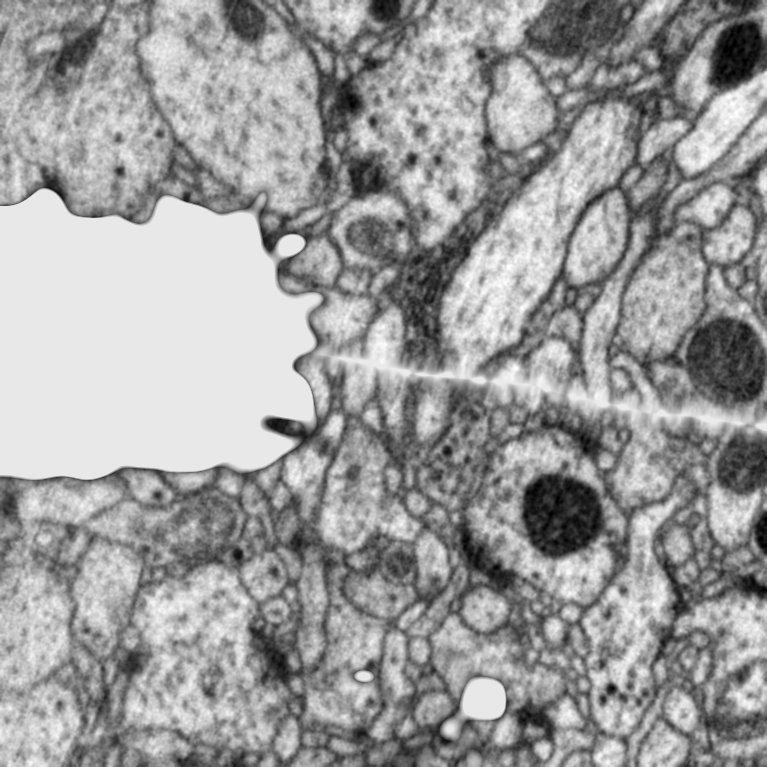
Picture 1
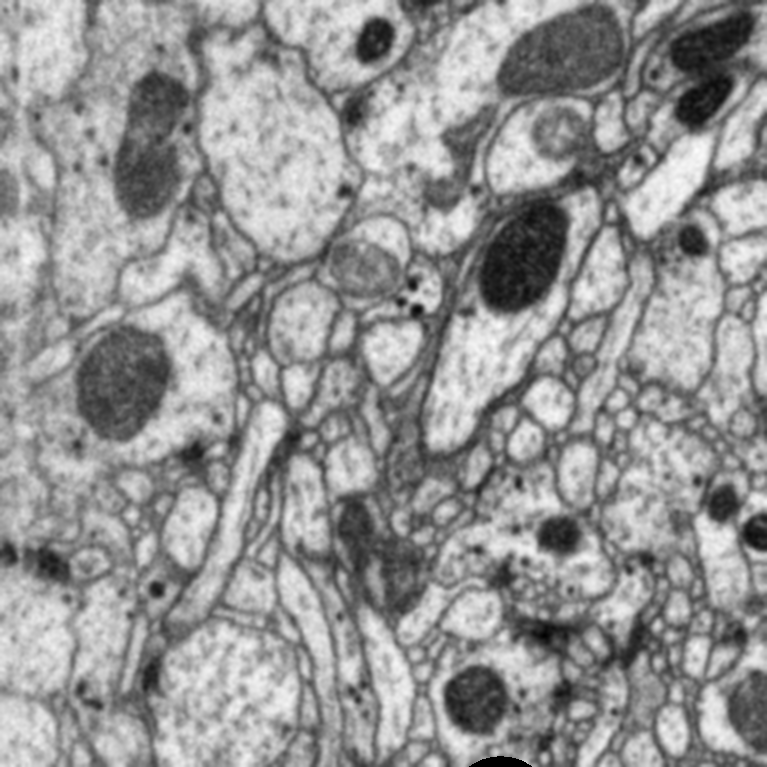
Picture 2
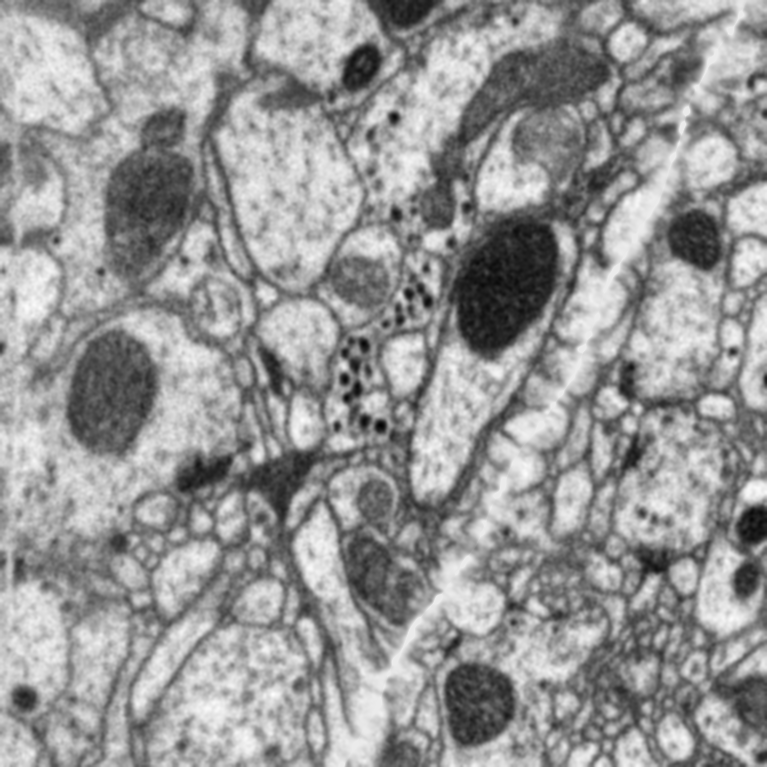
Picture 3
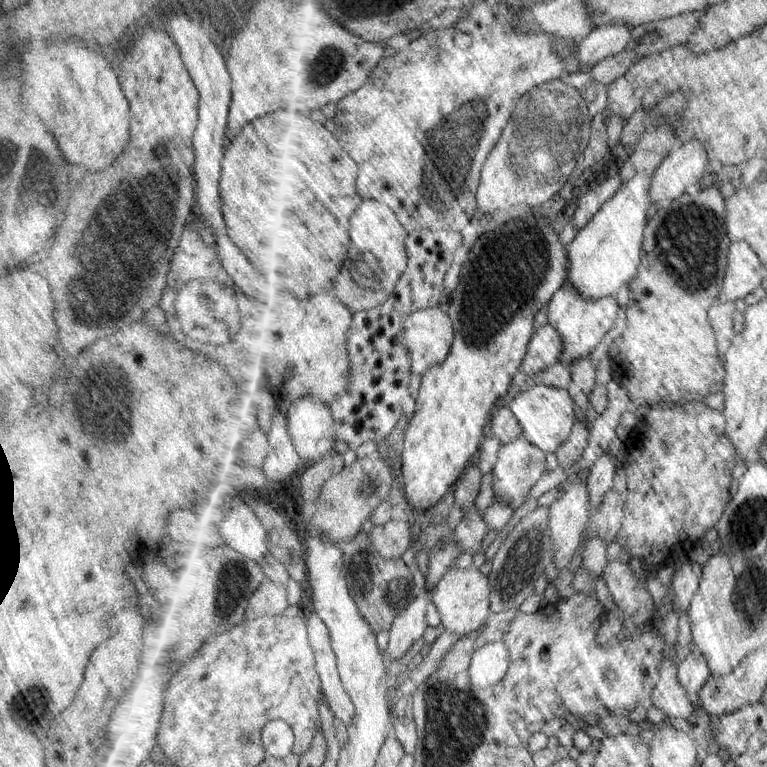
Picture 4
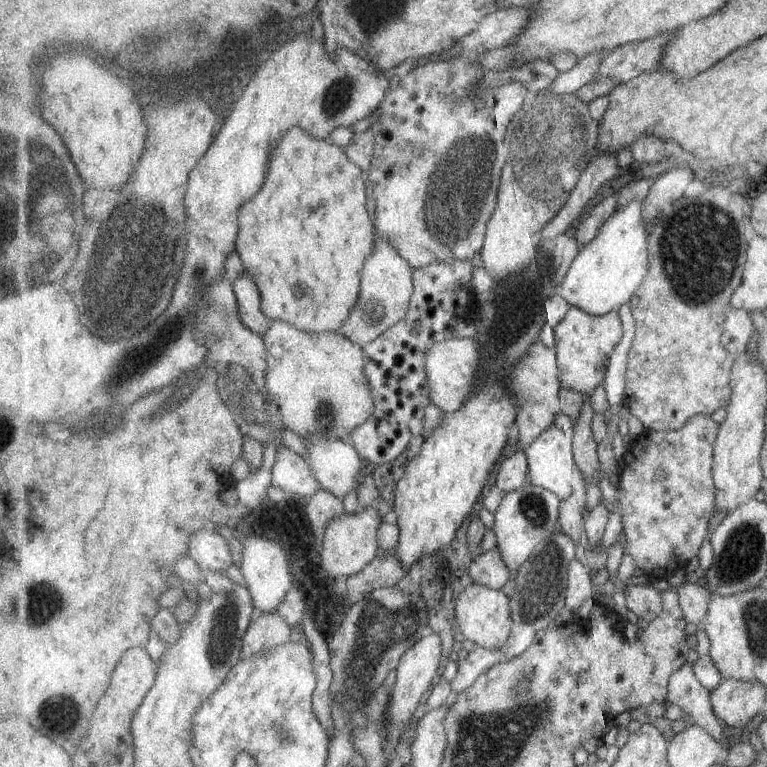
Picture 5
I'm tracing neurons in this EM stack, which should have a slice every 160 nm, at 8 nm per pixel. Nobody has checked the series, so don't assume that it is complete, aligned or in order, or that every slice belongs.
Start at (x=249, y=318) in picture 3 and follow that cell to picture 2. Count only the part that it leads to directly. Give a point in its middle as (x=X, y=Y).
(x=191, y=254)

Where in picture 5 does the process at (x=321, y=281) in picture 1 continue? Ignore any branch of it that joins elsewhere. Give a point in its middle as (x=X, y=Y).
(x=319, y=381)

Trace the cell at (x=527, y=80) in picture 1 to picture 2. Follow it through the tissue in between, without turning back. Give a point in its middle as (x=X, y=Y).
(x=541, y=144)

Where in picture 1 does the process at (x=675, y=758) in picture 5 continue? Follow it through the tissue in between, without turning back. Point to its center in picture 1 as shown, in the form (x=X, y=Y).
(x=683, y=711)

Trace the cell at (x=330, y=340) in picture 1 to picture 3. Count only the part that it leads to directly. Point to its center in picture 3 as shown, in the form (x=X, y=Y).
(x=406, y=359)

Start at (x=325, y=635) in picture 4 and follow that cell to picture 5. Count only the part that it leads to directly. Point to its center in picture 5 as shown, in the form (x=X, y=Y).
(x=370, y=742)

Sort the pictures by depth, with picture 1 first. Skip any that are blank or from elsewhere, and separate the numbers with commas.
1, 2, 3, 4, 5

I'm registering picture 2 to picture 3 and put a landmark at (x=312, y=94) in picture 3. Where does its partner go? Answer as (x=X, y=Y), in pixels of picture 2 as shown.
(x=308, y=87)

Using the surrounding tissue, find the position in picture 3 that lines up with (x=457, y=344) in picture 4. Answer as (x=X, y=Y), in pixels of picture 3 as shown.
(x=453, y=372)

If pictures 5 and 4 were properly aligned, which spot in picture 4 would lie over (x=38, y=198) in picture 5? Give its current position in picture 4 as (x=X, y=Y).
(x=27, y=201)

